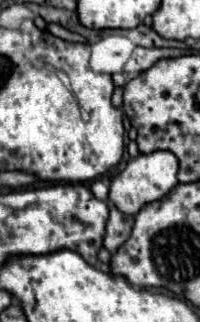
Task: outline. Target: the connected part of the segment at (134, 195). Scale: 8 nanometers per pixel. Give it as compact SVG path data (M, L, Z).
M157 150L153 154L139 154L137 158L129 160L125 170L113 178L109 186L109 202L119 208L123 214L137 214L143 204L149 204L151 200L163 198L171 188L175 188L177 180L177 168L179 162L173 152Z

